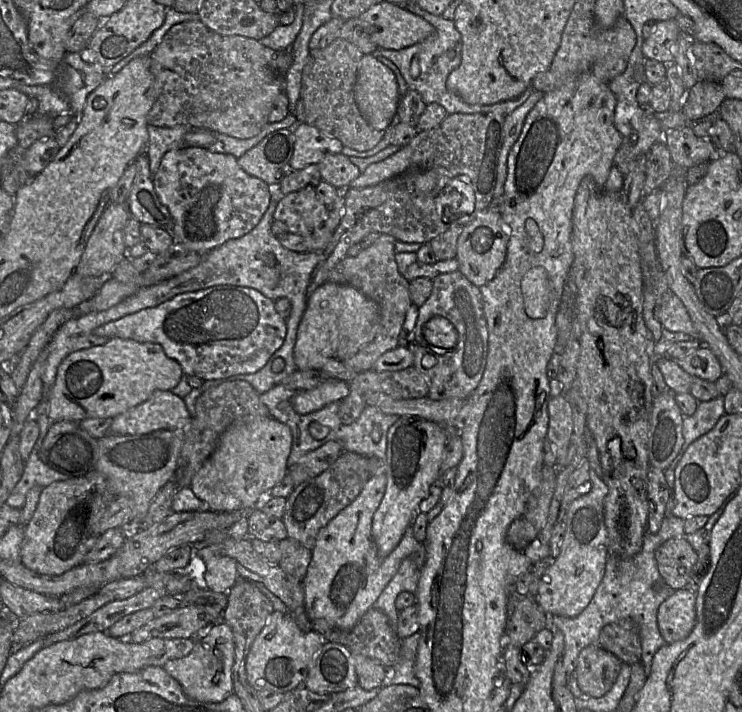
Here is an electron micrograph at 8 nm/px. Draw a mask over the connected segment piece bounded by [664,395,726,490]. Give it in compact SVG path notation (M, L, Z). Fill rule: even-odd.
M718 397L699 402L695 413L684 416L682 434L684 443L670 466L664 471L665 479L672 490L675 483L675 469L691 443L708 433L714 428L719 419L726 414L724 409L724 397Z

